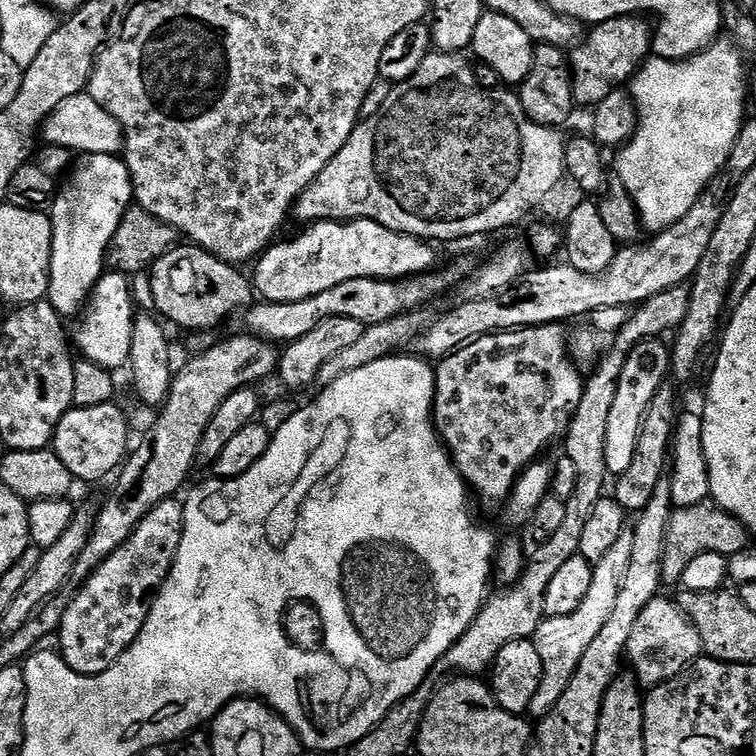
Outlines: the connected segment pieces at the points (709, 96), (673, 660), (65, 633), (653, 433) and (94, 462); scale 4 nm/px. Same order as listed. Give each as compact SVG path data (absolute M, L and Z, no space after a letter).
M727 38L717 39L716 43L709 48L695 52L695 49L690 46L686 48L662 48L657 49L656 54L664 60L655 60L649 58L641 64L640 69L636 71L636 75L630 81L630 89L632 88L632 96L636 99L636 110L626 94L627 91L620 89L607 95L600 104L595 105L593 109L594 120L592 122L591 133L593 139L603 147L616 146L626 141L634 132L632 141L621 150L616 156L616 172L615 179L622 182L624 191L627 192L633 203L636 204L636 215L639 217L641 225L645 229L649 228L649 233L665 232L670 226L674 226L674 222L678 222L678 218L686 218L686 214L690 214L690 210L698 202L698 198L704 193L704 187L707 186L714 177L720 173L720 168L726 162L726 158L730 158L730 150L734 146L734 142L740 133L741 124L745 123L746 115L744 116L744 60L739 48L732 44L732 41Z
M661 594L638 614L638 622L634 622L634 630L630 630L630 642L626 653L627 663L632 663L631 671L637 681L644 686L655 686L672 680L683 672L693 660L701 659L704 647L698 630L692 625L675 599L667 600Z
M173 498L171 500L164 500L158 506L154 506L154 510L150 510L150 514L146 514L146 518L134 530L134 534L129 540L122 545L106 560L106 562L97 566L96 571L79 585L80 593L73 598L72 601L67 601L64 617L58 629L58 637L60 636L60 645L58 651L63 656L72 669L76 672L77 676L97 676L105 672L110 666L114 666L114 662L118 662L118 658L125 650L134 642L134 638L138 638L138 634L142 630L142 626L148 617L148 609L150 601L159 592L161 586L166 582L166 578L170 574L170 570L174 566L174 558L178 554L178 546L182 542L182 530L184 529L184 506L179 499Z
M665 382L658 390L658 394L654 394L644 415L644 425L638 434L638 450L634 450L634 459L630 461L630 470L615 477L614 499L622 505L625 513L639 514L650 502L650 498L654 498L654 490L658 490L658 482L665 479L666 473L669 471L672 435L676 432L678 419L676 391L678 388L675 383Z
M113 402L85 408L73 406L62 422L58 422L50 448L58 458L62 458L62 466L66 466L66 470L70 470L77 481L104 480L108 475L111 477L129 455L128 420L118 404Z

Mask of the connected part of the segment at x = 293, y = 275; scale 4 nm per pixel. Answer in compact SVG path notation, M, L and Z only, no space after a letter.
M322 220L303 231L285 244L273 243L255 261L254 288L261 301L302 302L353 278L407 280L437 267L435 247L429 241L395 232L373 220Z

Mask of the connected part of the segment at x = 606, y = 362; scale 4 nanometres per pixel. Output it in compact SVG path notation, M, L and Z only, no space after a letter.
M681 286L671 288L662 294L654 294L644 304L635 305L632 317L620 328L616 336L616 348L620 352L608 352L595 361L589 375L584 381L582 402L578 402L578 410L568 423L568 430L563 437L563 455L574 461L578 473L578 486L574 486L574 494L567 500L566 522L542 545L533 547L533 552L524 561L524 568L516 583L509 584L495 596L489 595L483 608L476 615L476 621L464 631L462 638L432 667L431 675L439 678L449 674L463 674L468 678L476 678L491 669L494 658L502 646L515 640L526 640L535 637L538 626L545 620L544 603L546 589L554 579L554 573L570 558L578 555L582 542L582 530L586 530L586 521L594 506L606 494L604 483L609 483L610 473L606 466L606 422L610 418L610 410L614 407L614 394L618 390L618 378L622 374L625 354L643 340L655 340L663 337L663 332L671 333L680 327L682 318L686 318L686 310L690 310L688 288Z

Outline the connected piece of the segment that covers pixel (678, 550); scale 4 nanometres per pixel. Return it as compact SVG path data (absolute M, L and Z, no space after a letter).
M705 502L703 504L699 504L698 506L690 506L689 508L676 508L672 513L672 517L670 518L670 522L668 523L668 529L666 530L666 546L664 547L664 561L662 562L662 581L665 585L679 585L686 571L686 566L688 566L690 562L694 560L694 558L698 557L698 555L710 554L711 552L713 552L714 554L731 558L731 556L738 554L742 549L749 547L749 544L750 537L743 522L738 518L734 518L733 516L728 515L728 513L725 512L723 508L719 508L714 502Z

